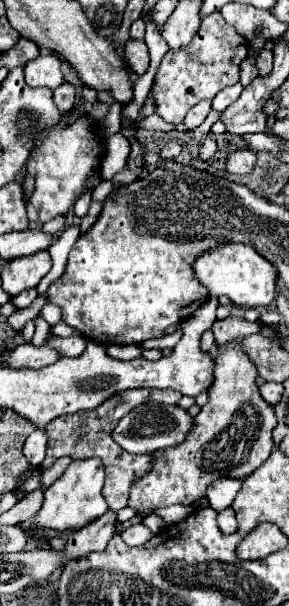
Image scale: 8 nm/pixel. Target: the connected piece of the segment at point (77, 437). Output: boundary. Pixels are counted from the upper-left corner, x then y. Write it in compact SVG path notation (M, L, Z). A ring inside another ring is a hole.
M127 389L123 393L115 393L115 397L111 397L111 401L103 401L103 405L99 405L99 409L91 409L91 413L73 413L71 417L59 417L59 419L51 421L51 425L45 427L47 455L39 467L47 469L59 457L71 457L71 459L99 457L105 467L103 497L107 499L107 505L111 511L119 511L119 509L127 507L131 481L137 481L139 477L143 477L143 473L147 473L151 469L153 461L151 461L151 455L129 455L127 451L123 451L111 437L115 425L121 421L121 417L125 417L131 409L145 403L147 399L153 399L163 405L171 405L171 403L179 403L181 397L183 395L175 393L173 389Z

